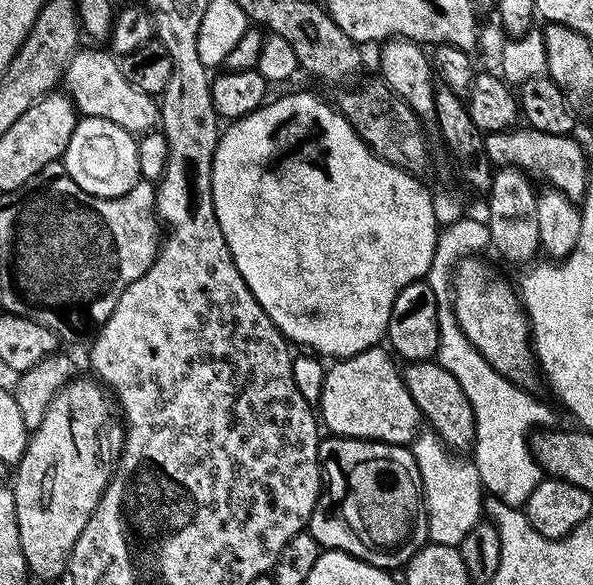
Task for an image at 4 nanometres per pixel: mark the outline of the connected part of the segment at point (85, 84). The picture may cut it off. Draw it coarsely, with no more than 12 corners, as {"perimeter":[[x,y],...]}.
{"perimeter":[[79,48],[64,90],[87,118],[131,132],[160,122],[155,95],[128,84],[119,59]]}

